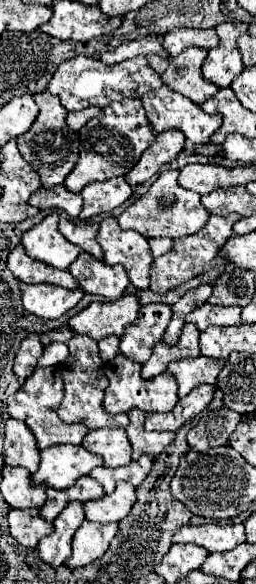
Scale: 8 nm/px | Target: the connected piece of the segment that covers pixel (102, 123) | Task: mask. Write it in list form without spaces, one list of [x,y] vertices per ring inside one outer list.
[[[126,98],[122,102],[112,102],[102,110],[100,118],[94,122],[88,122],[80,130],[80,142],[82,142],[80,158],[74,170],[64,180],[64,186],[76,194],[80,194],[80,190],[94,180],[108,180],[114,176],[128,174],[140,160],[142,152],[154,142],[154,134],[148,128],[148,118],[144,114],[140,100]]]

